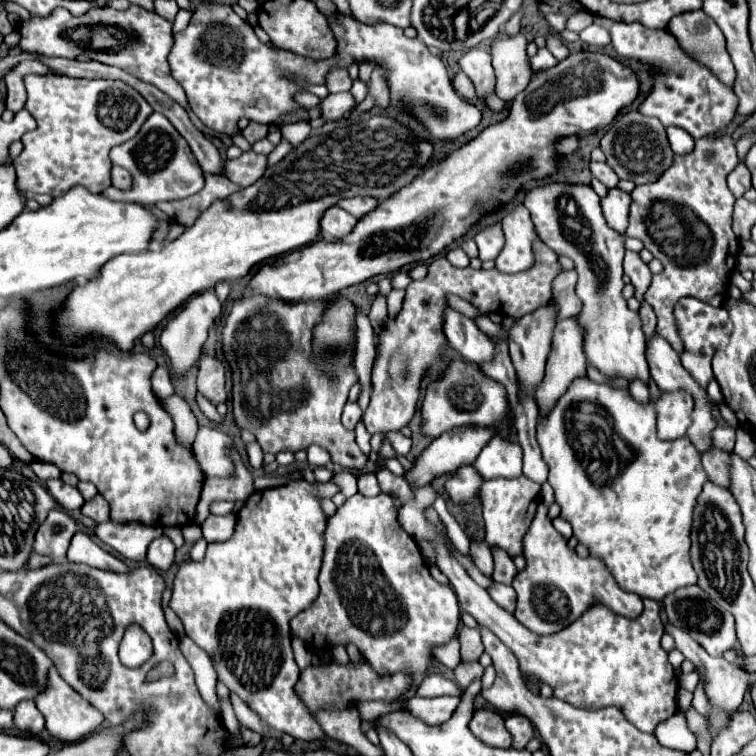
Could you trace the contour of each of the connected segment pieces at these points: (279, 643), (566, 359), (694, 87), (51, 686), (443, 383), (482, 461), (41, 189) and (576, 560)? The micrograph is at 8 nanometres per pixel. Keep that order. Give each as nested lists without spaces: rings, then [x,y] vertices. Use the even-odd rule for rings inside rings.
[[[294,480],[290,484],[252,494],[238,512],[236,530],[230,540],[208,544],[206,558],[202,562],[180,564],[170,598],[170,608],[182,620],[186,634],[212,656],[218,678],[228,686],[228,690],[238,694],[268,728],[288,732],[306,742],[321,739],[325,734],[314,714],[310,714],[294,690],[300,678],[300,668],[294,662],[290,646],[290,620],[308,608],[320,592],[318,572],[322,566],[326,528],[326,514],[320,498],[332,498],[338,492],[340,488],[334,482],[310,484],[306,480]]]
[[[578,318],[558,320],[556,330],[554,330],[554,340],[552,340],[552,352],[546,364],[546,376],[534,392],[534,398],[540,404],[540,408],[544,408],[544,412],[556,404],[558,396],[562,396],[568,390],[574,378],[586,374],[586,364],[588,362],[584,354],[584,328],[578,324]]]
[[[594,16],[594,22],[610,30],[612,46],[620,56],[636,58],[658,68],[654,90],[638,108],[644,116],[654,116],[664,126],[684,128],[694,138],[712,136],[732,122],[738,108],[738,98],[734,90],[724,86],[706,66],[686,56],[668,30],[650,30],[638,22],[624,24],[602,16]]]
[[[56,668],[48,670],[48,684],[46,684],[44,692],[40,696],[36,696],[34,702],[46,718],[48,732],[64,742],[76,742],[76,740],[80,740],[80,734],[92,734],[104,722],[104,716],[92,704],[88,704],[80,694],[76,694],[76,690],[60,678]]]
[[[452,360],[440,378],[428,384],[424,402],[420,408],[420,432],[428,438],[438,438],[440,434],[466,424],[496,426],[504,420],[508,412],[508,398],[504,386],[496,380],[486,378],[478,366],[464,360]]]
[[[492,438],[490,444],[480,452],[474,468],[484,480],[492,478],[516,478],[522,474],[522,450],[518,442]]]
[[[24,76],[24,86],[28,92],[26,110],[36,118],[38,128],[22,136],[24,150],[14,160],[16,170],[16,188],[20,192],[32,194],[48,194],[58,198],[66,194],[72,186],[84,184],[90,192],[104,192],[112,186],[110,180],[110,150],[130,138],[134,138],[146,118],[152,114],[150,104],[126,82],[122,80],[84,80],[84,78],[68,78],[68,76]]]
[[[540,502],[536,518],[524,536],[524,558],[526,568],[518,572],[514,578],[514,590],[518,594],[518,608],[516,620],[524,624],[530,632],[536,634],[554,634],[562,628],[570,626],[582,612],[586,612],[594,604],[606,604],[616,614],[636,618],[642,612],[642,598],[630,592],[624,592],[612,580],[604,562],[596,556],[580,558],[566,542],[560,532],[552,526],[548,518],[548,506]]]

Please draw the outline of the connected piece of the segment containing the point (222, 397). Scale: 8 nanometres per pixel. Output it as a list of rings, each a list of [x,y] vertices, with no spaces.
[[[204,354],[198,364],[198,392],[208,398],[212,404],[226,402],[226,370],[224,364],[214,358]]]

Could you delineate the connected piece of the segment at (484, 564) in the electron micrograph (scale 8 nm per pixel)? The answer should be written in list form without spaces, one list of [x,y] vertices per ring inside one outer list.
[[[480,542],[480,544],[472,544],[472,546],[470,546],[470,550],[472,550],[474,564],[478,566],[478,570],[480,570],[484,576],[492,578],[494,560],[492,560],[492,552],[490,552],[488,544],[484,544],[484,542]]]

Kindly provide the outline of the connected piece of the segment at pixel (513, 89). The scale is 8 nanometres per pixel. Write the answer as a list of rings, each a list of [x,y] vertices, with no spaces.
[[[500,32],[492,44],[492,66],[496,70],[496,96],[512,102],[530,82],[530,66],[526,56],[526,38],[522,34],[508,36]]]

